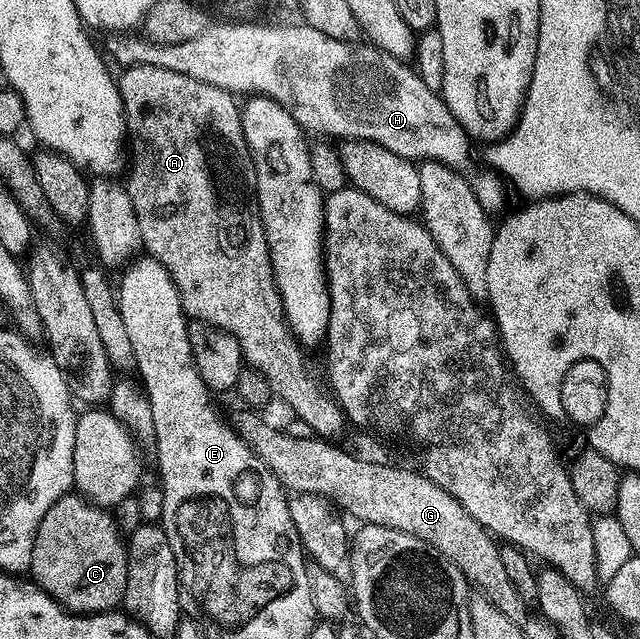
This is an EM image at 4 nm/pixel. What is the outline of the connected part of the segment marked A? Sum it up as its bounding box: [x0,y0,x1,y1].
[117,65,344,439]

